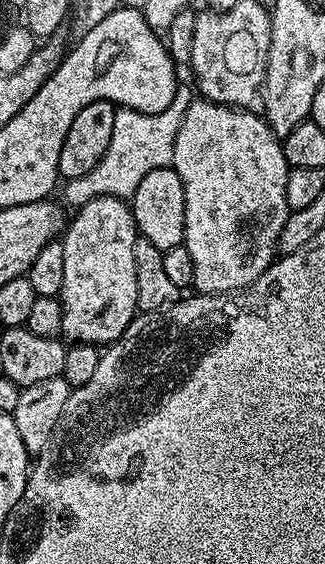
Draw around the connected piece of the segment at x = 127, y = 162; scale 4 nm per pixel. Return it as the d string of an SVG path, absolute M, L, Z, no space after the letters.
M180 87L177 88L170 107L166 107L166 111L161 113L140 113L127 107L117 108L114 115L114 136L110 138L110 147L106 147L106 155L102 155L102 163L98 163L98 167L94 167L90 175L73 177L63 182L63 204L79 207L95 197L132 198L134 191L138 191L138 183L142 183L142 179L146 179L150 171L171 166L178 127L189 104L190 96L188 97L184 87Z

